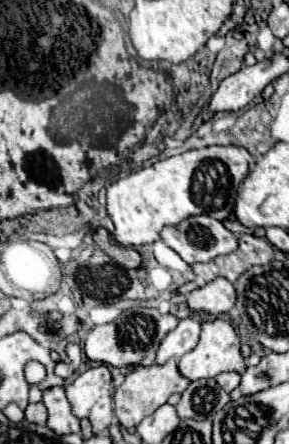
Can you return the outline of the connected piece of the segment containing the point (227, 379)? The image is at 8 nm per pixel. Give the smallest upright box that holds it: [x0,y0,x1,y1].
[214,372,240,394]

